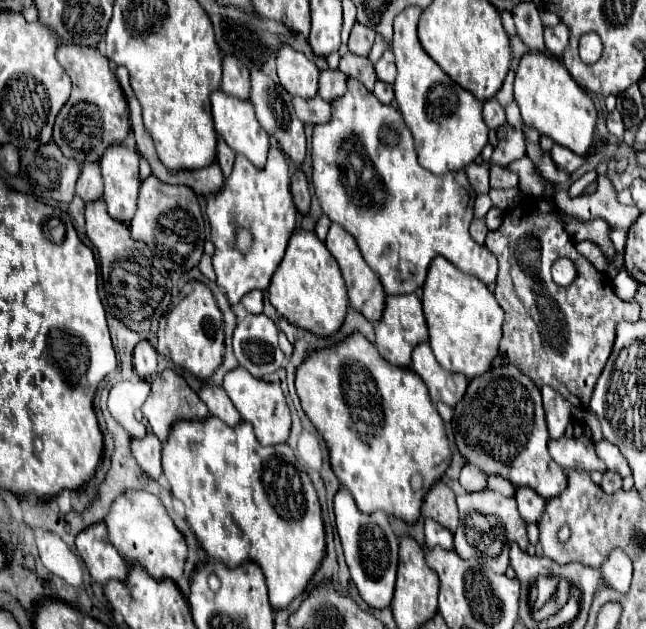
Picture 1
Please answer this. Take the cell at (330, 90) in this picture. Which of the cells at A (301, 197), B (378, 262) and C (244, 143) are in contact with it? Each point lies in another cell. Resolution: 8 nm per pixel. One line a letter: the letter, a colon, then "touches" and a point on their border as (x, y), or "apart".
A: apart
B: touches (344, 94)
C: apart

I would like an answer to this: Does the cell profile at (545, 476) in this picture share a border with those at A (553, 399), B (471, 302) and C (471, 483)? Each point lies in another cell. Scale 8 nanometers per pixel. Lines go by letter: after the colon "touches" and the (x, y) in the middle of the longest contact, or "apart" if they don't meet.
A: touches (544, 413)
B: touches (480, 374)
C: touches (478, 467)

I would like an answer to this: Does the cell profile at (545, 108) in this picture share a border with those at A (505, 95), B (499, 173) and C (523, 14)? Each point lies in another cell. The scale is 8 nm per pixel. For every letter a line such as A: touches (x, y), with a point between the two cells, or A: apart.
A: touches (514, 78)
B: apart
C: touches (539, 52)

